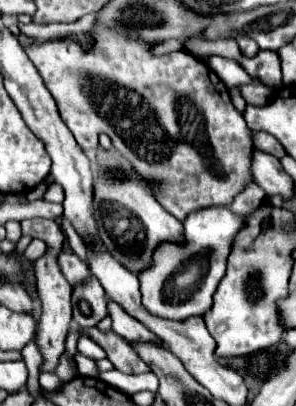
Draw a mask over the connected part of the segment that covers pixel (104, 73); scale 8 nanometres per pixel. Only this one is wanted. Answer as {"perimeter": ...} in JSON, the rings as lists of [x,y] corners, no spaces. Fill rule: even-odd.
{"perimeter":[[[96,28],[92,32],[90,50],[84,50],[84,46],[72,38],[56,38],[26,46],[28,58],[44,78],[44,84],[78,146],[92,150],[98,146],[98,136],[106,132],[112,138],[114,148],[138,168],[142,176],[154,176],[154,180],[160,178],[164,182],[158,202],[184,222],[192,212],[212,206],[230,206],[236,194],[248,184],[254,184],[250,170],[254,138],[244,116],[234,108],[226,86],[202,60],[188,52],[156,56],[150,54],[150,50],[152,44],[144,42],[140,36],[118,34],[114,28]]]}

